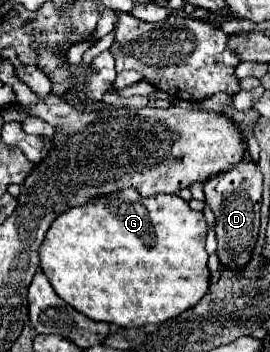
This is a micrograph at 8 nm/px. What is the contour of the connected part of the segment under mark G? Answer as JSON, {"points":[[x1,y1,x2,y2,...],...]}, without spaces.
{"points":[[121,190,109,194,109,198,99,198,97,202,63,212,51,224,45,242,39,248,41,270,49,278,57,296,91,320,121,328,161,324,193,308,209,292,211,272,207,268,205,236,207,220,203,212,193,210,179,196,157,194,141,198,135,190]]}

